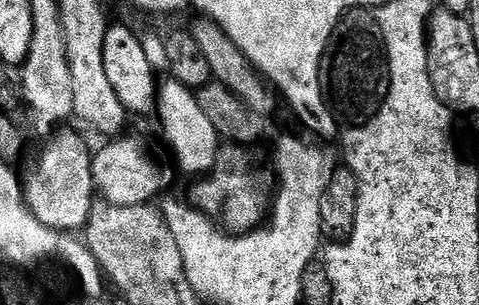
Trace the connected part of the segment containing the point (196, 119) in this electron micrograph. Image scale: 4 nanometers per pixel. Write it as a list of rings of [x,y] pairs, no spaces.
[[[166,79],[158,87],[157,120],[162,120],[162,133],[166,136],[166,145],[182,173],[207,174],[214,166],[214,156],[218,153],[220,138],[216,127],[208,119],[199,94],[175,79]]]

